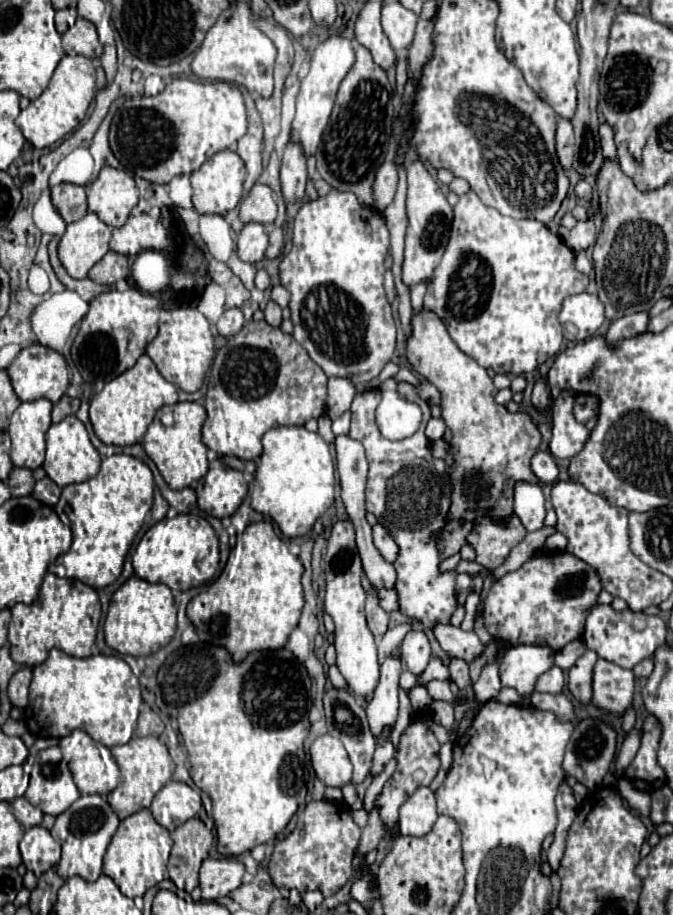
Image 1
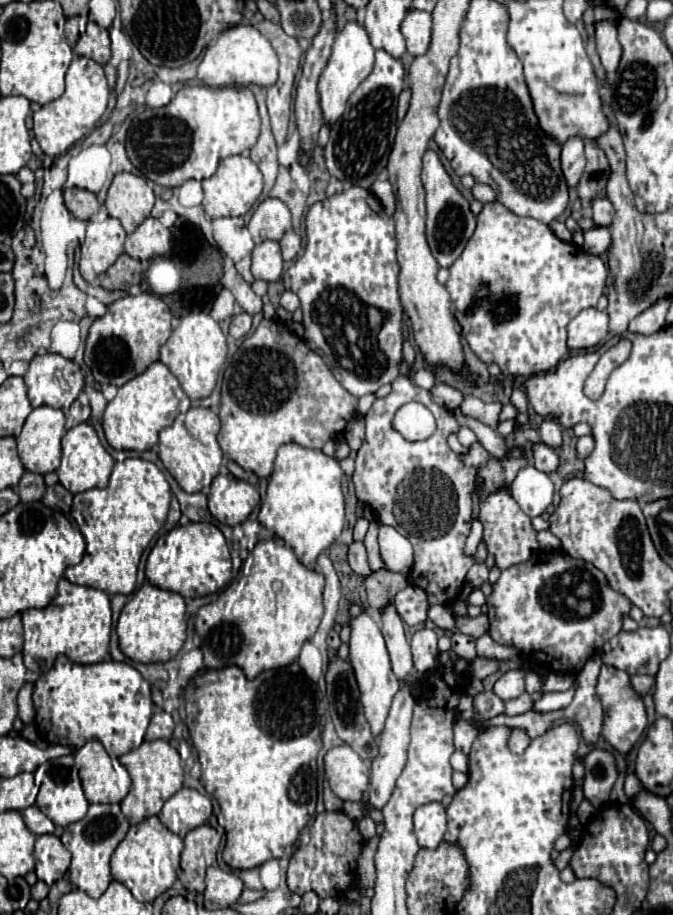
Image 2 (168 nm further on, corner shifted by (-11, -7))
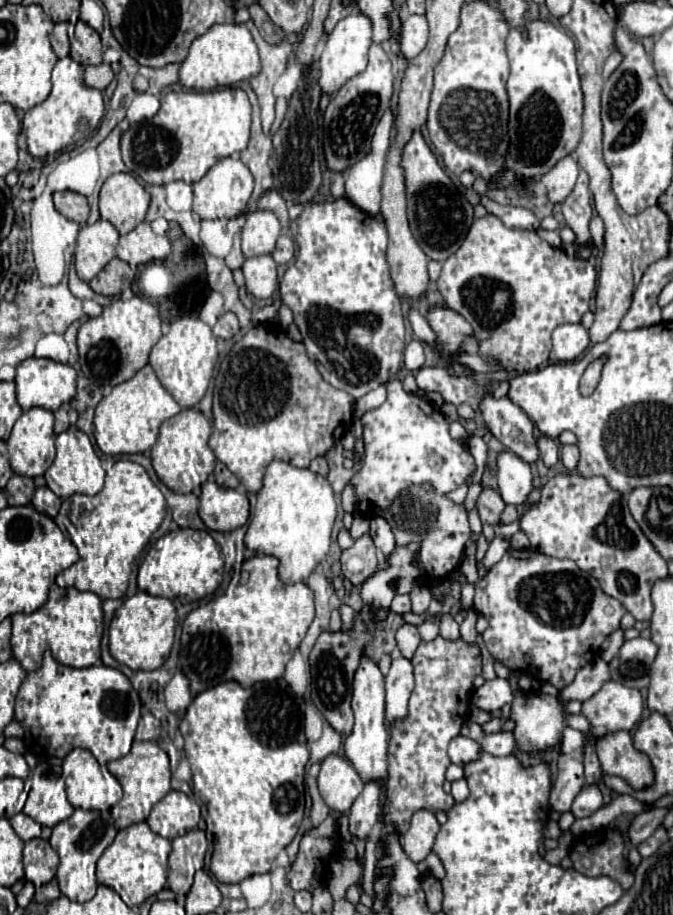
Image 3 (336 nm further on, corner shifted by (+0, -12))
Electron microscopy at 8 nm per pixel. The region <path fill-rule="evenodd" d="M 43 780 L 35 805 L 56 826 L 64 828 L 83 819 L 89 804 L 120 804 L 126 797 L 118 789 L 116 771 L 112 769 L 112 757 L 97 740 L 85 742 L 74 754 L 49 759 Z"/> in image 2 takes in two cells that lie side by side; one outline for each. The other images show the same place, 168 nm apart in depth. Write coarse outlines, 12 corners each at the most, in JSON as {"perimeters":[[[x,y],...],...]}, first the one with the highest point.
{"perimeters":[[[87,741],[73,756],[89,804],[120,804],[112,757]],[[73,754],[49,759],[35,805],[56,826],[89,803]]]}

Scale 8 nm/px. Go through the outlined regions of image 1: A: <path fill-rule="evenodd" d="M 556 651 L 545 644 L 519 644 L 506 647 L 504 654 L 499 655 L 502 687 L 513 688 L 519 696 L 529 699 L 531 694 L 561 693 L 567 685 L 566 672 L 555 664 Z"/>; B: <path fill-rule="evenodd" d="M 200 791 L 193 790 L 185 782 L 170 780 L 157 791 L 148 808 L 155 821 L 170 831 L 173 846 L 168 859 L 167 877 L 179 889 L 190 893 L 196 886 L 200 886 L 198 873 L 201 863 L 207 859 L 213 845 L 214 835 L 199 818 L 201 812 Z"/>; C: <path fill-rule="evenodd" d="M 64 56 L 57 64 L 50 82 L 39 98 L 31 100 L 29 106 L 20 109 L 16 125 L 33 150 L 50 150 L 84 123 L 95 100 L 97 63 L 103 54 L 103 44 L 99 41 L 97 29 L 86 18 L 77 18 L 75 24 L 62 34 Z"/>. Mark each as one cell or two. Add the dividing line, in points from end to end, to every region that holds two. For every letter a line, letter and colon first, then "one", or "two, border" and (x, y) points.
A: two, border (555, 665), (547, 669), (536, 680), (535, 690)
B: two, border (198, 816), (193, 816), (170, 831)
C: two, border (64, 55), (84, 55), (96, 60)

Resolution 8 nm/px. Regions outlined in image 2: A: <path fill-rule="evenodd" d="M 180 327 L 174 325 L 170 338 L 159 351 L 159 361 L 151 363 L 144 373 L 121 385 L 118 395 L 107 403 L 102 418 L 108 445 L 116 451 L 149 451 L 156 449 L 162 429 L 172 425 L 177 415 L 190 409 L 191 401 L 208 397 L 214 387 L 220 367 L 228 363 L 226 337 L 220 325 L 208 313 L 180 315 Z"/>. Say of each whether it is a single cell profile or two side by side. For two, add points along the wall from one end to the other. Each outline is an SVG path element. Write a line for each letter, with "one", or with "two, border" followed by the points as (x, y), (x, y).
A: two, border (159, 359), (177, 380), (189, 399)

